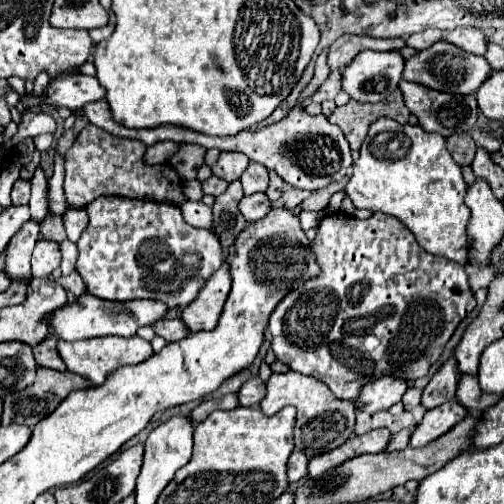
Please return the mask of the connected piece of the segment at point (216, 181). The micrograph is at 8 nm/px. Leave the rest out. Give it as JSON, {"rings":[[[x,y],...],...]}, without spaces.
{"rings":[[[211,176],[211,178],[203,180],[203,182],[201,182],[201,186],[203,186],[203,192],[205,192],[205,194],[219,196],[219,194],[223,194],[223,192],[227,190],[227,186],[229,186],[229,184],[227,184],[225,180],[217,178],[217,176]]]}

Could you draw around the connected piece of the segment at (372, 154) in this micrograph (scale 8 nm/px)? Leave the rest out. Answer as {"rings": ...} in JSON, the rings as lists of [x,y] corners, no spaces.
{"rings":[[[379,118],[371,124],[369,134],[359,150],[359,158],[353,164],[353,176],[347,182],[347,196],[353,200],[355,208],[397,216],[415,234],[423,250],[463,266],[467,264],[467,224],[471,218],[465,204],[465,192],[467,184],[461,176],[461,166],[453,162],[453,156],[445,148],[443,136],[435,132],[429,134],[419,124],[399,124],[391,118]]]}

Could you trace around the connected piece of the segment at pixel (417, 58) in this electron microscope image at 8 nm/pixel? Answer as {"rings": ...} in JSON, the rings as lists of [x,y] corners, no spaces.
{"rings":[[[439,40],[435,44],[431,44],[429,48],[417,52],[415,56],[405,60],[405,70],[403,70],[403,80],[409,82],[417,82],[423,84],[427,88],[439,90],[439,92],[449,92],[449,94],[475,94],[477,88],[489,78],[491,74],[491,66],[483,56],[473,56],[457,46],[453,46],[451,42]]]}

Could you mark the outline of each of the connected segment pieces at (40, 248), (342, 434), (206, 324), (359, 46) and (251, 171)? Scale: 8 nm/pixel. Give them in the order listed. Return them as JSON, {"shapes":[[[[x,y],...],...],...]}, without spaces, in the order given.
{"shapes":[[[[39,240],[31,258],[31,274],[35,278],[49,278],[61,262],[59,244],[51,240]]],[[[285,372],[285,374],[271,374],[265,382],[267,394],[261,400],[261,410],[267,416],[277,414],[283,406],[297,408],[297,424],[295,424],[295,448],[305,452],[309,458],[329,452],[353,436],[355,428],[355,404],[353,400],[339,400],[335,394],[325,386],[325,382],[305,376],[299,372]]],[[[223,262],[223,266],[213,274],[213,278],[209,278],[209,282],[203,286],[201,294],[181,310],[181,320],[187,324],[187,328],[191,332],[213,330],[219,322],[229,290],[231,290],[229,264]]],[[[345,34],[341,38],[337,38],[329,50],[329,68],[331,70],[341,70],[343,66],[347,66],[357,52],[361,50],[379,50],[379,52],[387,52],[387,50],[395,50],[395,48],[403,48],[405,40],[403,38],[369,38],[369,36],[357,36],[357,34]]],[[[251,162],[245,170],[245,174],[241,176],[241,184],[243,184],[243,192],[245,194],[255,194],[255,192],[265,192],[267,184],[269,184],[269,174],[265,170],[265,166]]]]}

